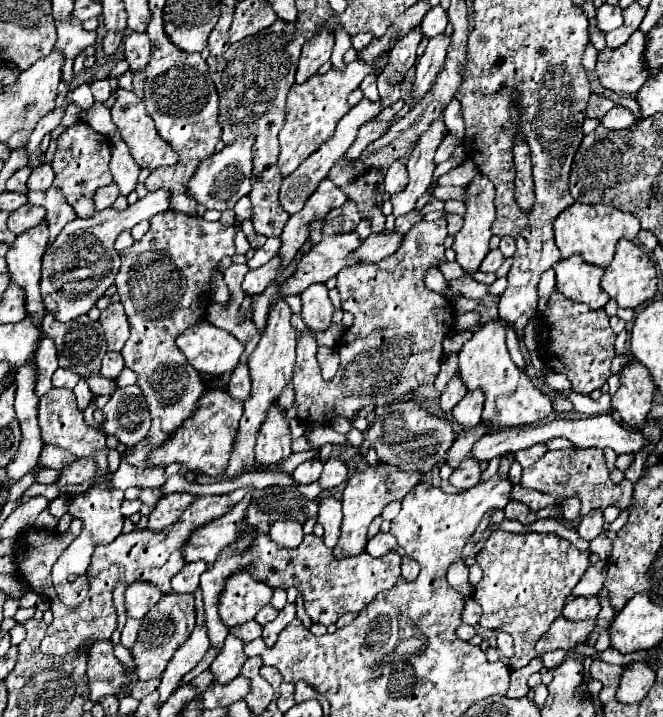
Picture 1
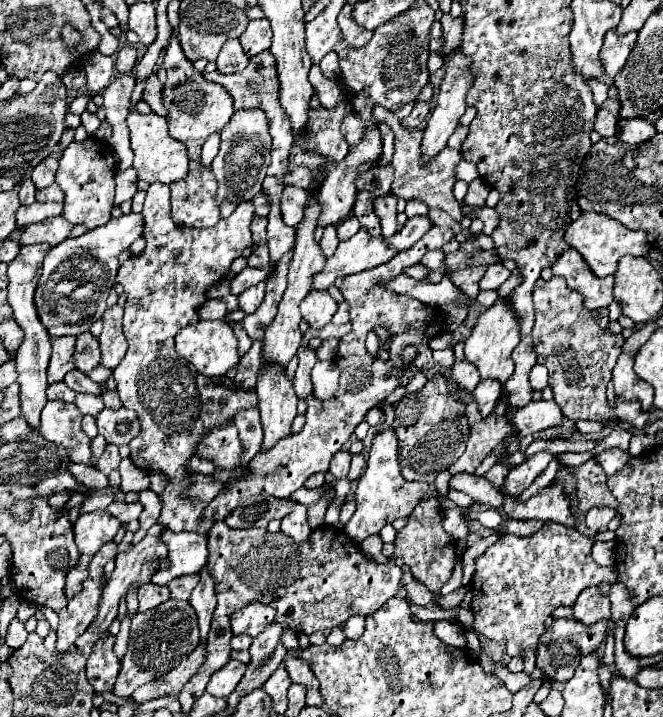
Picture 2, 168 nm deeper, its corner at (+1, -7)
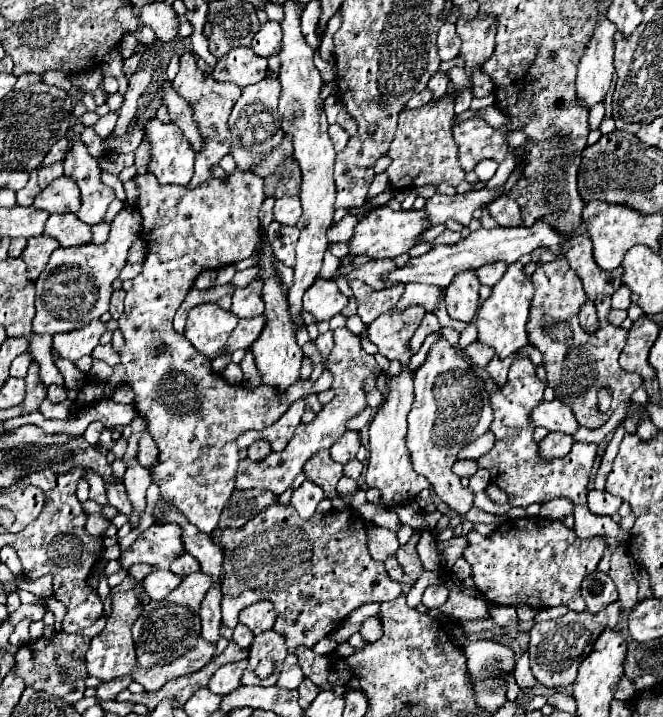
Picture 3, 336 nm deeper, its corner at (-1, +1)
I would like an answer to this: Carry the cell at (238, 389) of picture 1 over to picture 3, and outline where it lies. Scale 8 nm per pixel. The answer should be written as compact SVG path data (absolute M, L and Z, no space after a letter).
M257 439L257 441L247 449L247 457L249 457L251 461L261 461L263 457L267 457L269 451L271 451L269 441L265 441L265 439Z

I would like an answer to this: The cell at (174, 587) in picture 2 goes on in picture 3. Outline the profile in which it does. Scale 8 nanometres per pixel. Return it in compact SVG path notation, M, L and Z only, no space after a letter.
M189 553L181 555L181 559L177 559L173 565L171 565L171 571L175 575L181 575L181 577L187 577L187 575L193 575L199 571L199 563L197 559L193 559Z

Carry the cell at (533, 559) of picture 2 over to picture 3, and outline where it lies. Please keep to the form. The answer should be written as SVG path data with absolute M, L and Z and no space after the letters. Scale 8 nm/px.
M523 517L523 519L507 519L501 523L491 535L479 535L477 531L471 531L467 535L467 549L463 551L463 557L471 563L471 575L475 581L475 587L483 595L483 599L497 607L533 607L533 609L547 609L555 605L567 605L573 611L583 611L585 601L579 593L581 581L593 573L607 549L605 539L593 537L593 539L579 539L573 529L567 529L559 521L545 519L545 517Z

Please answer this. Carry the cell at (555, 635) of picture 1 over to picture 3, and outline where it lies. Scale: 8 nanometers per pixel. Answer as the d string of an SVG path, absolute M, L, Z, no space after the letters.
M619 601L611 603L609 607L601 609L599 613L567 611L559 619L535 623L533 629L529 631L531 641L529 641L529 649L527 649L527 653L531 657L533 675L549 689L571 685L577 677L577 667L591 653L591 647L595 645L597 637L605 629L613 629L617 625L617 621L619 621Z

